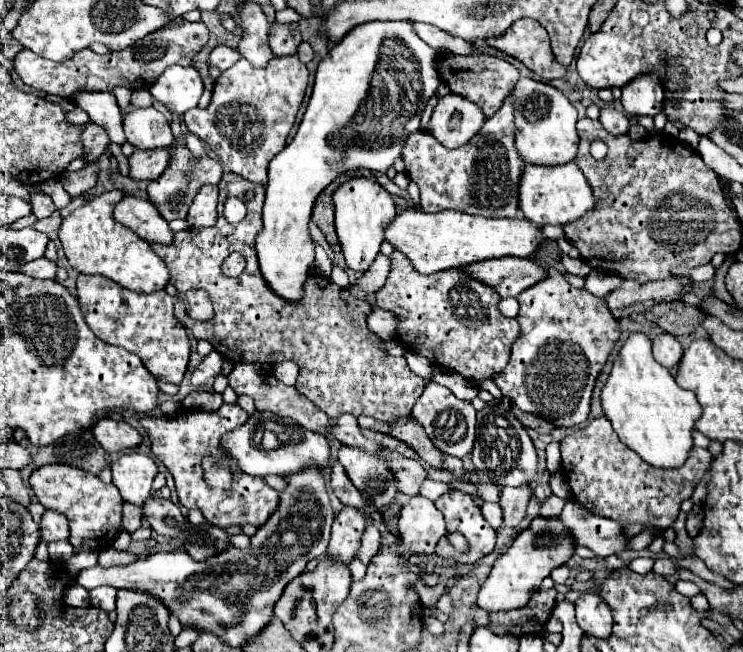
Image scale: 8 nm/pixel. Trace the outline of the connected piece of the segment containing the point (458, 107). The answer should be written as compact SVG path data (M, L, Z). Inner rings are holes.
M446 95L438 99L434 113L428 123L428 133L432 133L446 149L456 149L466 145L472 135L484 125L484 117L480 109L460 97L460 95Z

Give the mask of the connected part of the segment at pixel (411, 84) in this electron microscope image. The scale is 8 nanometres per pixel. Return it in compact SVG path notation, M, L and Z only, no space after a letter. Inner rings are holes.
M372 21L372 23L362 23L362 25L356 25L354 29L350 29L350 33L344 35L344 39L340 43L336 43L328 55L320 61L318 65L318 71L316 71L316 83L314 83L314 91L312 91L312 97L310 97L310 103L308 103L308 109L304 113L304 119L300 123L300 129L298 129L298 135L292 139L290 145L286 145L286 149L282 153L278 153L268 167L268 183L266 185L264 209L262 209L262 221L264 221L264 227L262 231L256 235L256 253L258 253L258 265L260 265L260 273L264 277L264 281L268 283L268 287L282 299L286 301L300 301L304 297L304 283L306 279L310 277L310 273L316 269L314 265L314 243L312 243L312 237L310 237L310 229L308 229L308 223L310 223L310 215L312 215L312 205L314 205L314 199L322 193L324 187L328 187L340 173L344 171L350 171L350 169L370 169L370 171L380 171L380 173L386 173L386 169L394 163L394 159L400 157L400 149L404 145L404 141L408 139L408 135L412 131L416 131L420 127L420 113L424 111L428 99L436 93L438 85L440 85L440 75L438 75L438 69L436 69L436 59L438 59L438 51L432 49L426 41L422 41L418 37L418 33L414 31L412 27L412 21ZM376 61L378 65L382 65L382 83L378 81L378 93L372 91L372 73L376 69Z

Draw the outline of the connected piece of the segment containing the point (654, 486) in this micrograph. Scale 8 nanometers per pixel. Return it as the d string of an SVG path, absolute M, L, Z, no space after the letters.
M606 417L590 421L588 427L562 439L562 473L570 485L572 497L588 511L614 521L638 523L646 527L670 527L680 511L680 503L690 499L692 491L712 465L708 449L694 447L688 461L678 469L656 469L646 465L636 453L622 445Z

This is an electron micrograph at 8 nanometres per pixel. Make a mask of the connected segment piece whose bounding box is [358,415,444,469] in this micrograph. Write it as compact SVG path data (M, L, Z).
M360 415L358 425L364 427L364 429L386 433L386 435L406 443L430 467L444 469L444 455L434 447L434 443L426 437L426 433L420 429L420 425L416 425L416 421L412 421L412 417L406 417L404 421L398 421L398 423L380 423L380 421L374 421L372 417Z

